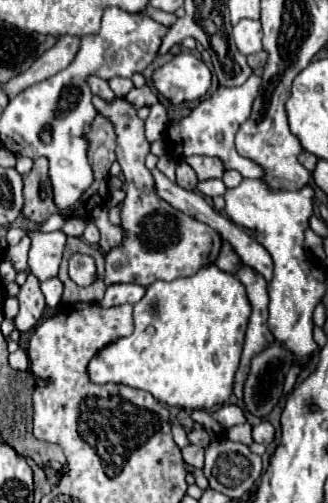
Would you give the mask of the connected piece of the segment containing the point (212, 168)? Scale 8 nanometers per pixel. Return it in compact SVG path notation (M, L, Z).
M191 155L191 157L187 157L187 163L195 169L195 173L197 173L197 177L201 179L201 181L205 181L205 179L221 179L221 175L223 175L223 163L219 163L219 159L215 159L215 157L197 157L197 155Z

